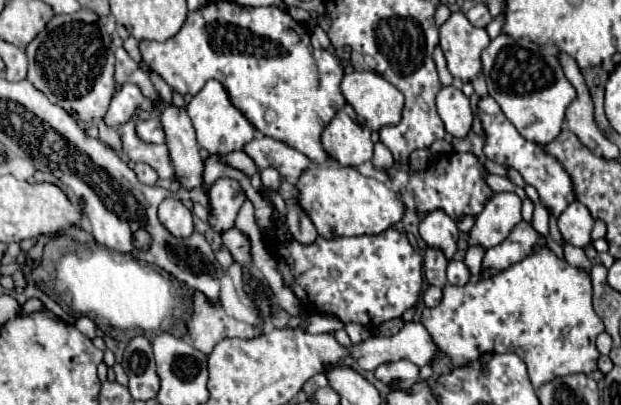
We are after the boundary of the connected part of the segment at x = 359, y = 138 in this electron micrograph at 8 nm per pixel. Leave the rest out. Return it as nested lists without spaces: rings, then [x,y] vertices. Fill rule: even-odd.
[[[346,104],[324,128],[322,146],[340,162],[340,166],[360,166],[372,160],[374,154],[370,130],[356,122],[356,114],[350,104]]]

